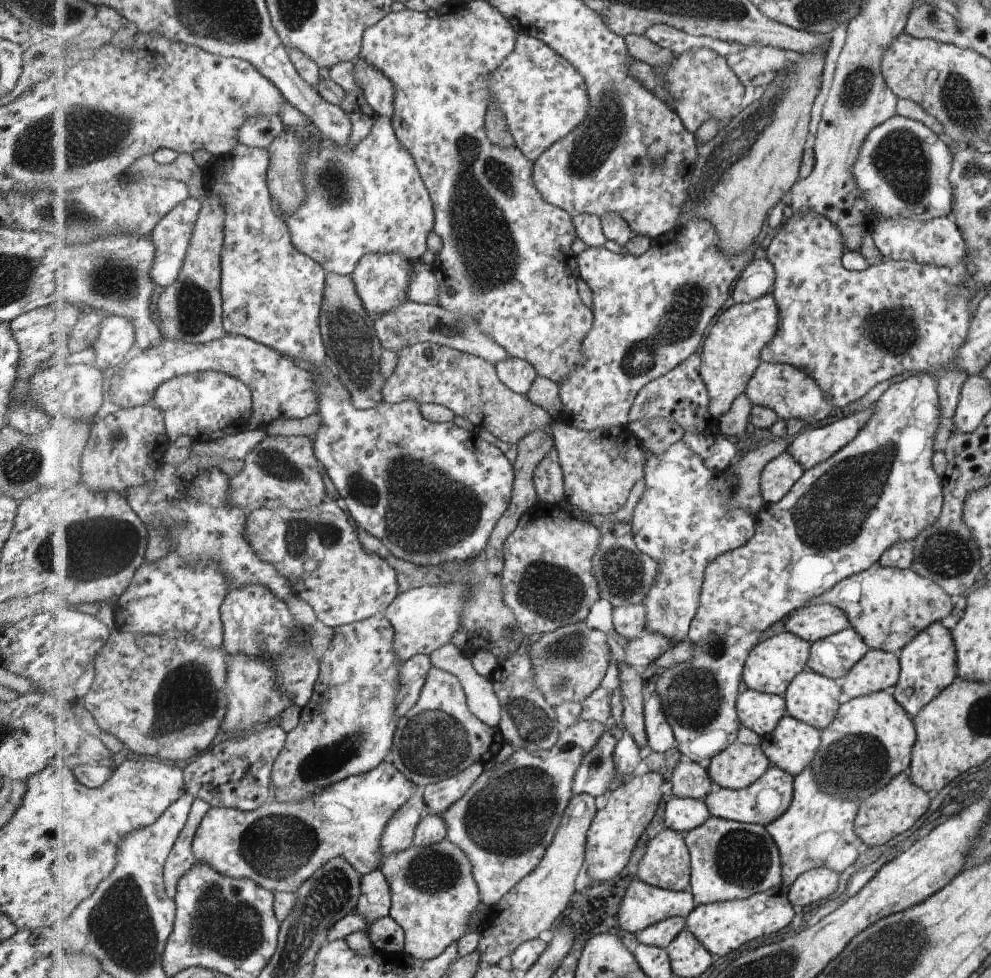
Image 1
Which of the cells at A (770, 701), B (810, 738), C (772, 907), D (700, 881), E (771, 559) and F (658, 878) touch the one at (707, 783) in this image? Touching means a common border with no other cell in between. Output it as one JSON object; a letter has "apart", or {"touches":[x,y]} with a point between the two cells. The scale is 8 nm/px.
{"A":"apart","B":"apart","C":"apart","D":"apart","E":{"touches":[699,762]},"F":"apart"}

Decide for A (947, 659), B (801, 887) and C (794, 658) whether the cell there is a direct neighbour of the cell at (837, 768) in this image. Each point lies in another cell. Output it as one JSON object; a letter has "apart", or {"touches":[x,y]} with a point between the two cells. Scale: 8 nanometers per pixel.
{"A":{"touches":[898,703]},"B":"apart","C":"apart"}

